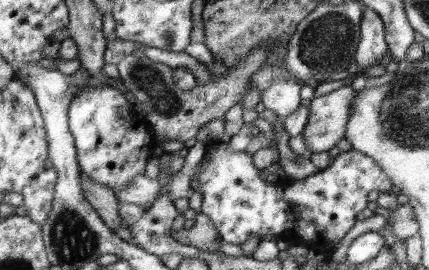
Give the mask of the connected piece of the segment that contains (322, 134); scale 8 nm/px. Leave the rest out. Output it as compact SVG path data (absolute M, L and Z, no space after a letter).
M359 84L342 86L312 99L308 123L302 129L302 138L308 146L308 154L328 152L345 137L358 87Z

